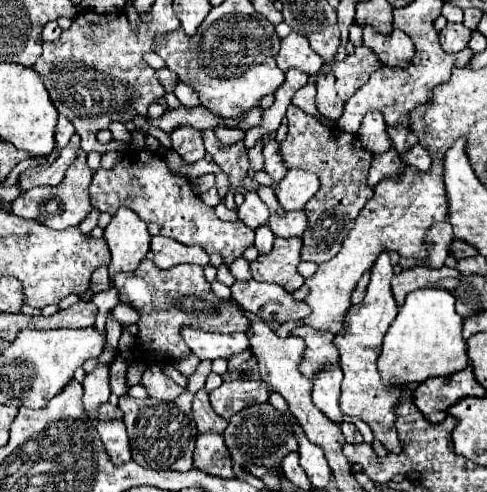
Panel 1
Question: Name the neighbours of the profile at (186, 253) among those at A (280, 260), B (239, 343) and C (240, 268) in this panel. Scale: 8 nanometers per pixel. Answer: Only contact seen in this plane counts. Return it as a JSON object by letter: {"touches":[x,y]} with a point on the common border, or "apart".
{"A":"apart","B":"apart","C":"apart"}

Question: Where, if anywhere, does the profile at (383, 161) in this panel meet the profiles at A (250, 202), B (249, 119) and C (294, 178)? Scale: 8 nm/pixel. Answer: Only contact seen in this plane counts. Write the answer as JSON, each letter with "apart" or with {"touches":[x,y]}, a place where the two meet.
{"A":"apart","B":"apart","C":"apart"}

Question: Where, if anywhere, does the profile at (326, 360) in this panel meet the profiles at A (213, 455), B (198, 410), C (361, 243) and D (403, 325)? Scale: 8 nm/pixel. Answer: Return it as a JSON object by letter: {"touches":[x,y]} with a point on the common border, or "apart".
{"A":"apart","B":"apart","C":{"touches":[319,329]},"D":"apart"}

